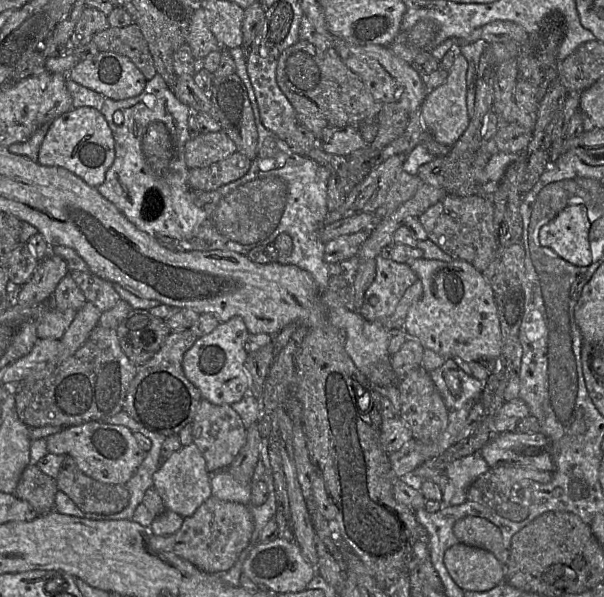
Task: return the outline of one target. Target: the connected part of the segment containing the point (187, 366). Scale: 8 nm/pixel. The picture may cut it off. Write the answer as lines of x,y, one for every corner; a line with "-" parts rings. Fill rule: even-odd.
235,316
219,325
209,334
198,338
186,351
182,368
187,379
199,389
202,398
216,405
232,405
239,402
250,387
246,368
249,352
246,341
249,331
240,316

